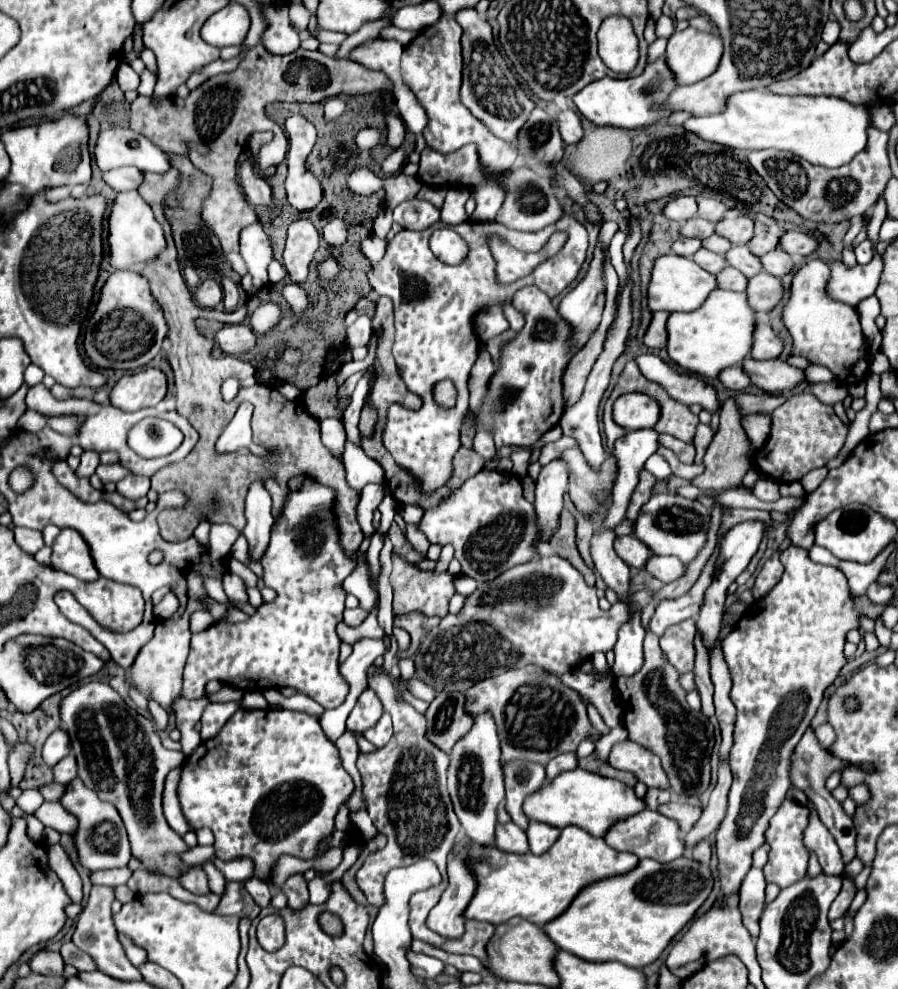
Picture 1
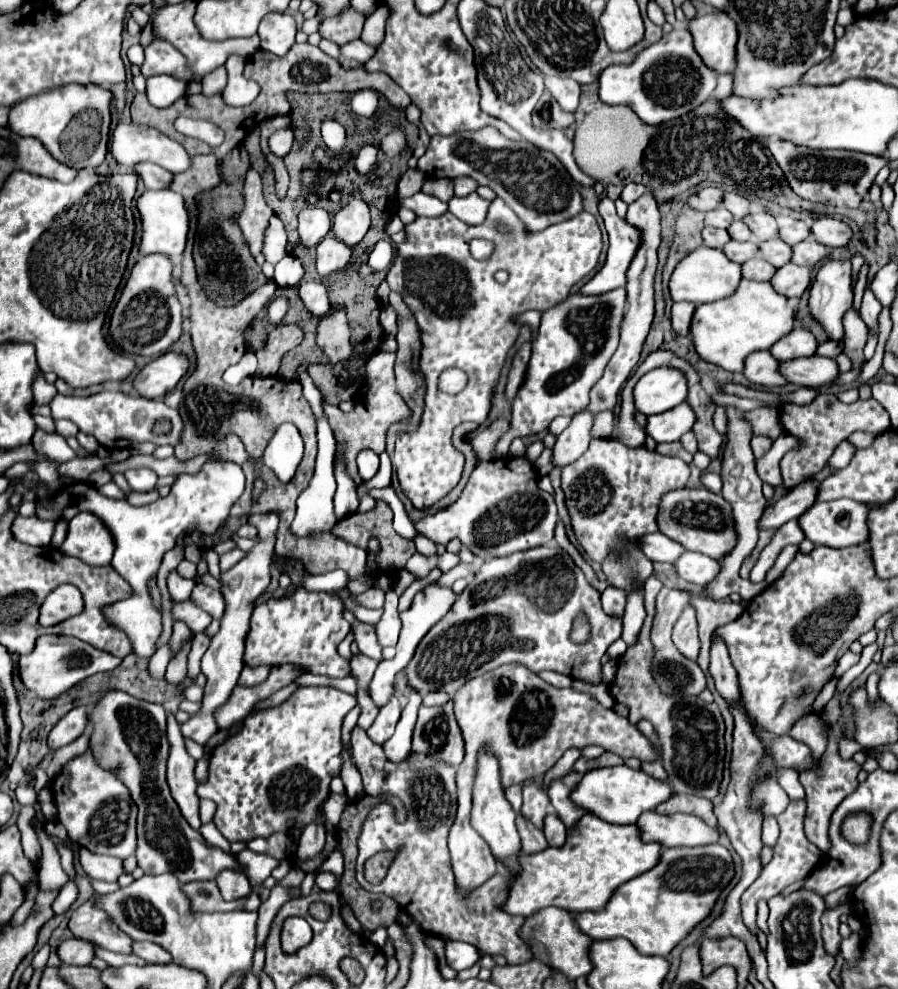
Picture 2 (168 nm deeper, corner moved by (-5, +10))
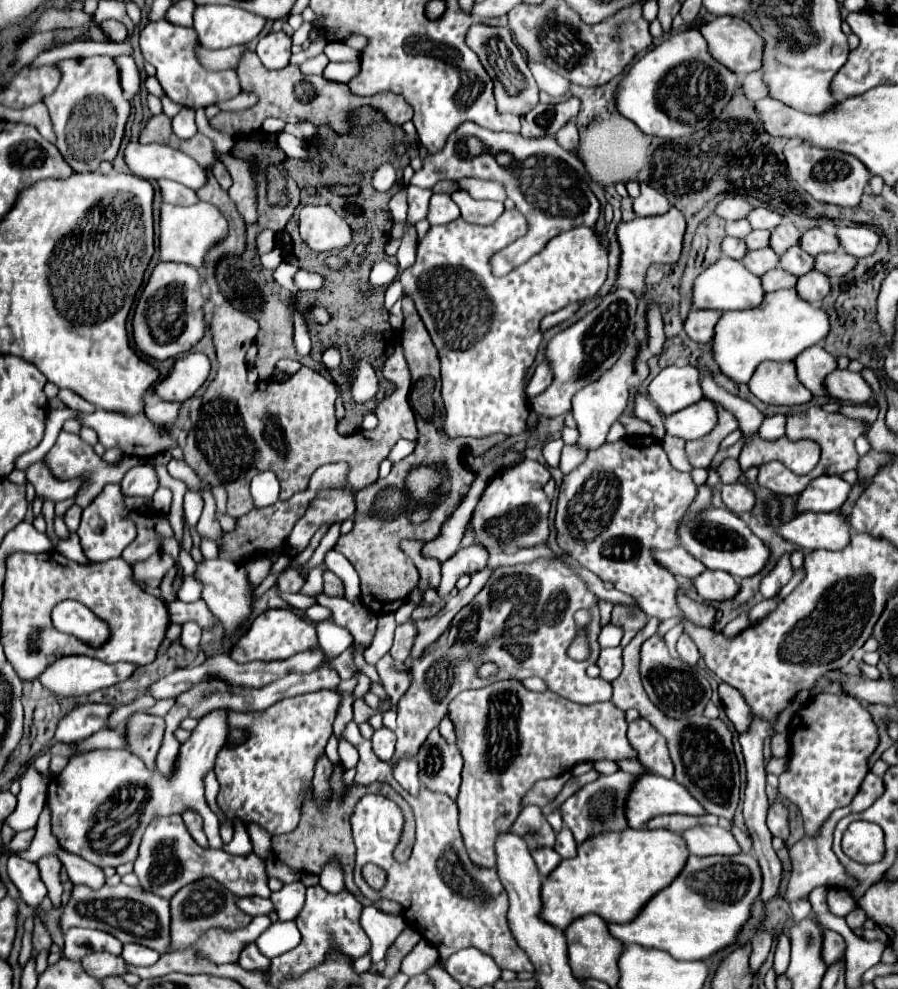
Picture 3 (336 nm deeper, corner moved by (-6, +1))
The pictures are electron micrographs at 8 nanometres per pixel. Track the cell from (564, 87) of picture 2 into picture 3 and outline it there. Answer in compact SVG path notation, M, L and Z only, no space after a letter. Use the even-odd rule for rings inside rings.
M529 61L529 67L531 67L531 73L533 73L539 89L545 91L547 95L551 95L551 97L563 97L569 91L571 83L567 83L567 79L563 79L555 71L547 69L541 63L533 63L533 61Z

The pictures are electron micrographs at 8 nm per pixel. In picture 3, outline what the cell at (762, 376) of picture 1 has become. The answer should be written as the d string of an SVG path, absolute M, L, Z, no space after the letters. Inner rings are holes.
M847 369L831 371L831 375L827 375L827 381L823 381L823 387L829 397L849 403L867 403L873 397L871 387L861 377L861 373L851 373Z

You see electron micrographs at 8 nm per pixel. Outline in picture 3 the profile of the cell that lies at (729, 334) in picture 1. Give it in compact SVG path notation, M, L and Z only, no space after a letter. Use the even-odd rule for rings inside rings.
M779 289L763 295L759 307L747 311L723 311L711 339L711 353L721 373L735 383L749 383L761 361L793 361L803 349L821 341L829 331L827 313L799 299L795 289Z

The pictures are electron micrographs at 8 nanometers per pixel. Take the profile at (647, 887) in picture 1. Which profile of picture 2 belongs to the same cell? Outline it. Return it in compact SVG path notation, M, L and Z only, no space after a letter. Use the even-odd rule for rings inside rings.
M708 844L702 848L688 848L688 846L676 846L666 848L662 852L662 858L658 866L654 866L650 872L622 884L604 910L600 912L580 912L576 914L576 922L584 934L588 934L594 940L606 940L606 938L628 938L642 950L642 954L654 954L654 956L668 956L704 918L710 916L720 892L728 886L728 882L734 878L734 860L730 852L720 844Z

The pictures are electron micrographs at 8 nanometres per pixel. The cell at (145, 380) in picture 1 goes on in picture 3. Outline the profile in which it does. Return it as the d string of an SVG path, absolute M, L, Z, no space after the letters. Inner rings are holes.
M189 353L187 357L175 361L167 377L163 377L153 391L163 401L185 401L205 383L207 375L209 359L203 353Z

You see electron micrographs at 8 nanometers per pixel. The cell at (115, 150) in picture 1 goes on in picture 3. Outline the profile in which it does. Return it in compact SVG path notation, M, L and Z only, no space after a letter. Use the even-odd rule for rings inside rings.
M131 141L125 147L123 159L133 175L147 181L171 179L191 189L199 189L207 183L205 169L197 161L193 161L183 151L163 143L143 145L139 141Z

